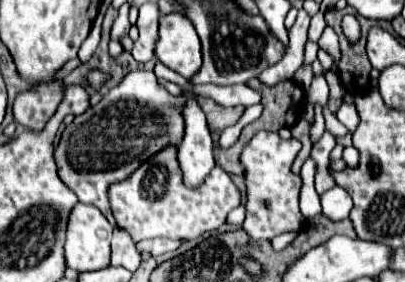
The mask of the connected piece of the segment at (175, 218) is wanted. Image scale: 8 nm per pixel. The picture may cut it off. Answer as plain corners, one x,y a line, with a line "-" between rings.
169,144
145,160
129,178
113,184
109,188
109,200
117,226
127,230
135,242
157,236
193,240
225,224
227,214
241,204
241,190
221,168
213,168
201,186
187,188
177,160
177,146

